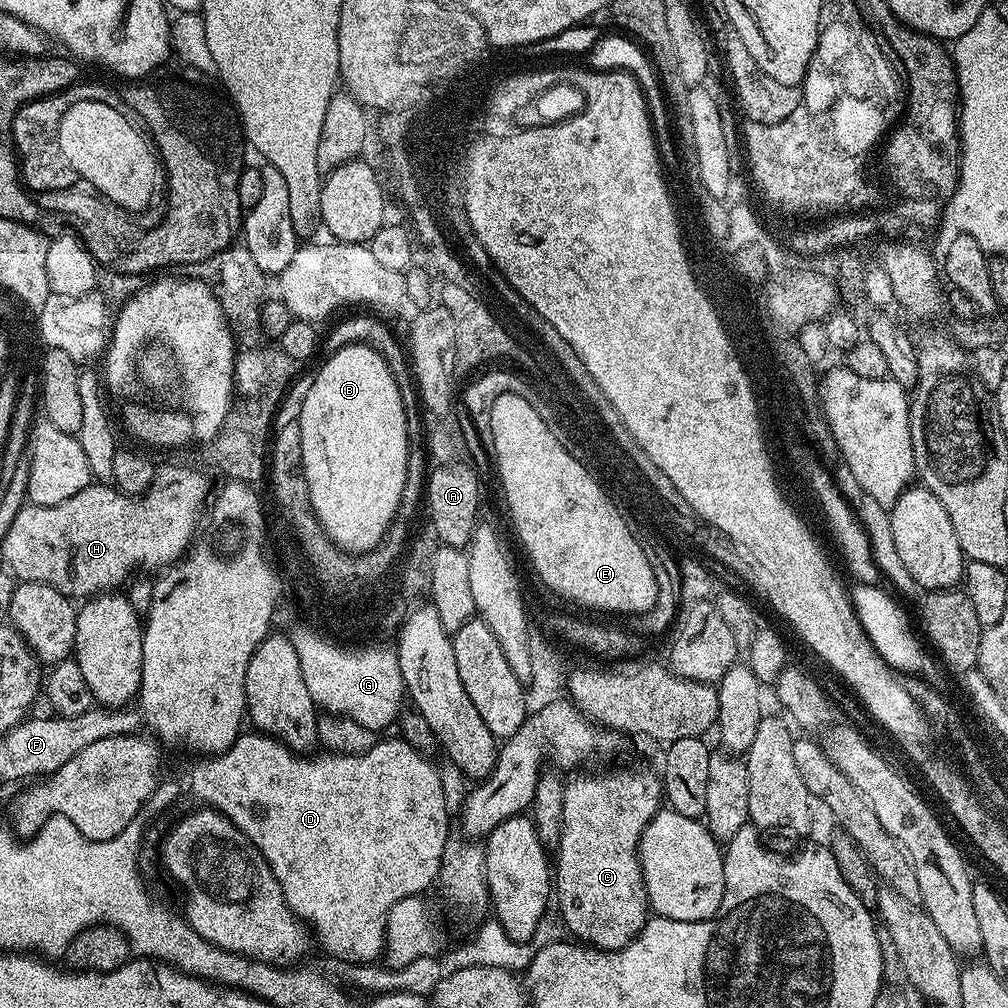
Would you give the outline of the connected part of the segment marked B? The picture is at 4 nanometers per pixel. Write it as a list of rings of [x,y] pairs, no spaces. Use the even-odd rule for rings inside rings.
[[[353,342],[345,348],[339,348],[336,352],[331,353],[327,359],[328,361],[317,370],[316,377],[313,378],[312,385],[309,386],[308,393],[305,394],[304,401],[300,404],[300,417],[298,417],[302,444],[300,467],[304,469],[306,486],[308,487],[308,502],[321,531],[341,552],[359,554],[369,552],[374,546],[378,546],[380,540],[384,539],[386,530],[392,524],[400,505],[408,473],[408,419],[406,418],[406,410],[402,406],[402,394],[398,394],[398,382],[390,370],[390,366],[386,366],[382,354],[378,354],[368,344]]]

